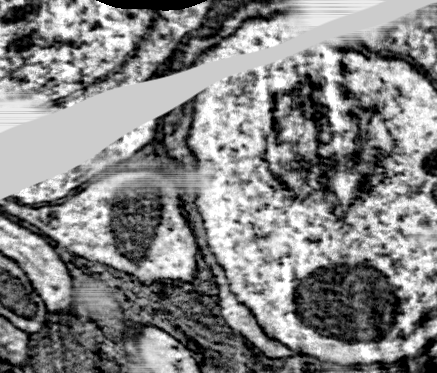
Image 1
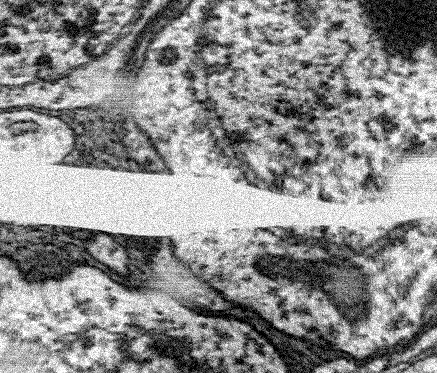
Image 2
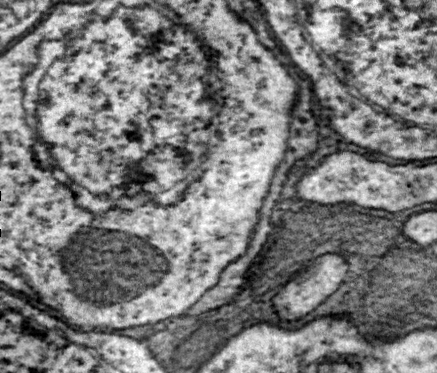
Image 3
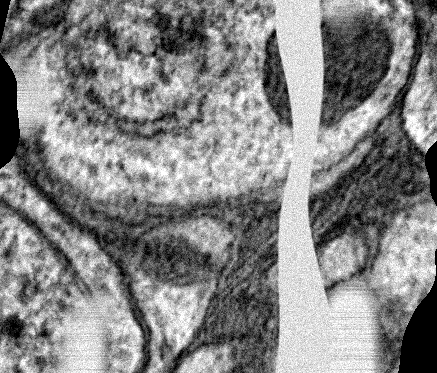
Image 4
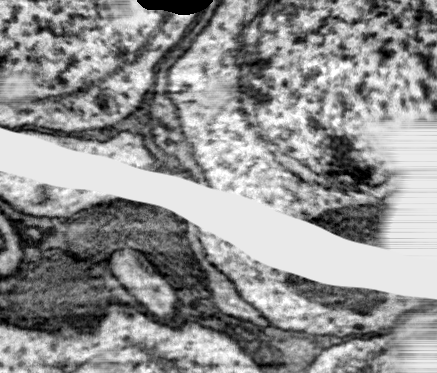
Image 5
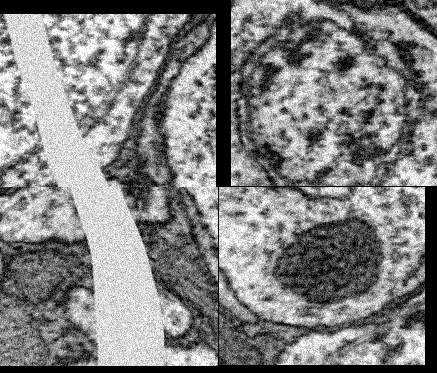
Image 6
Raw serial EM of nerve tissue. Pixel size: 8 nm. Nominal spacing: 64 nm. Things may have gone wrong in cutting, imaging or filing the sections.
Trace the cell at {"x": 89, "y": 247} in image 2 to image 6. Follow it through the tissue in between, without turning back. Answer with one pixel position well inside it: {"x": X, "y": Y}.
{"x": 168, "y": 311}

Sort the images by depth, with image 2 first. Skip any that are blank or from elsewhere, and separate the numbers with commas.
2, 5, 3, 6, 4, 1

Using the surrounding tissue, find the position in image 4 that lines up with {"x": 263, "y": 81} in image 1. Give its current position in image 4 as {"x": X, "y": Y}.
{"x": 78, "y": 109}

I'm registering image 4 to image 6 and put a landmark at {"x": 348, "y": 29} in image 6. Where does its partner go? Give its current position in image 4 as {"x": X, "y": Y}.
{"x": 80, "y": 17}

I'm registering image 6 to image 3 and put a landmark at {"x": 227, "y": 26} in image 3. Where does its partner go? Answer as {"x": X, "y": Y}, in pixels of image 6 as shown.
{"x": 206, "y": 53}

